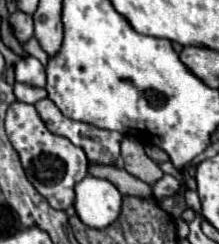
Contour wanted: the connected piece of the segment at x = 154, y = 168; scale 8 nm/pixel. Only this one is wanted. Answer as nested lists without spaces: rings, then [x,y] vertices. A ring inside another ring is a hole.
[[[125,137],[123,139],[121,157],[123,157],[125,171],[131,173],[137,179],[149,183],[151,187],[163,177],[163,171],[159,169],[159,165],[145,155],[143,145],[137,139],[133,139],[133,137]]]

